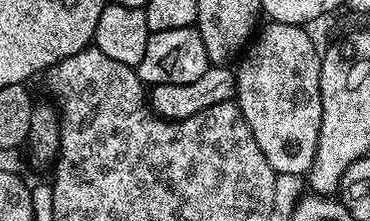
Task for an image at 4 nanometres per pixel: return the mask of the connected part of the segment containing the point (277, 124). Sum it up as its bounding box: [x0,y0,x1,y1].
[235,21,323,177]

